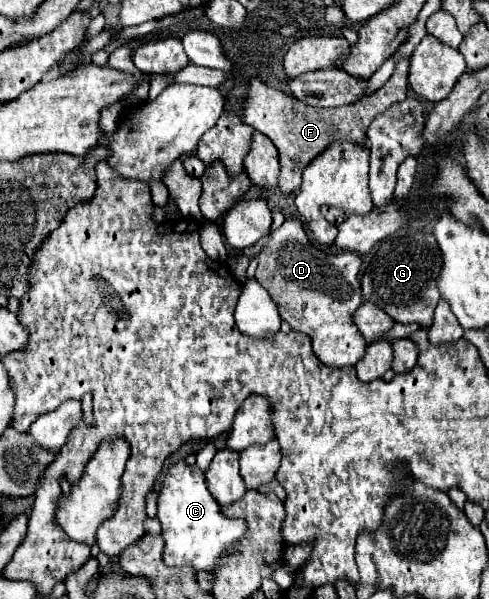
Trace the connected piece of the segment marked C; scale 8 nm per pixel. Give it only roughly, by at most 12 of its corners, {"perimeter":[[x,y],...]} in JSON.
{"perimeter":[[174,464],[158,494],[162,558],[216,570],[248,532],[204,472]]}

